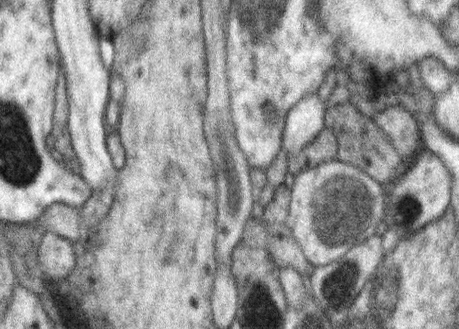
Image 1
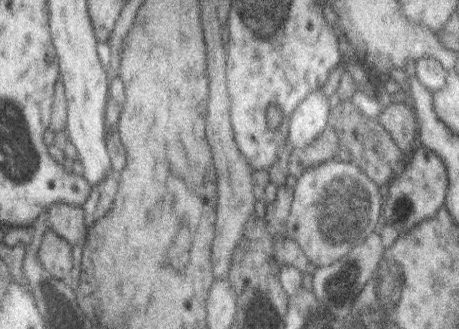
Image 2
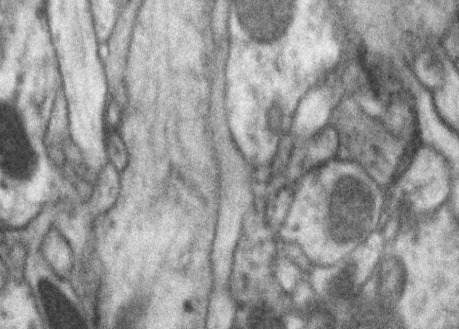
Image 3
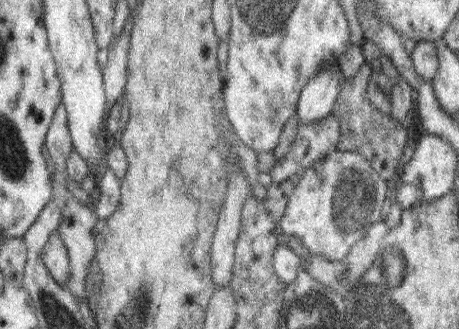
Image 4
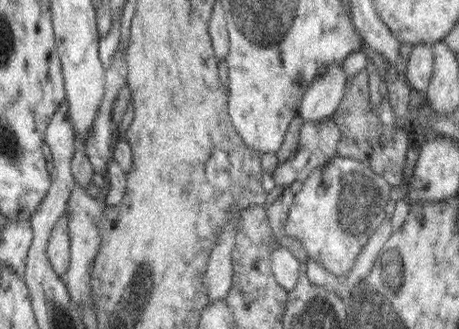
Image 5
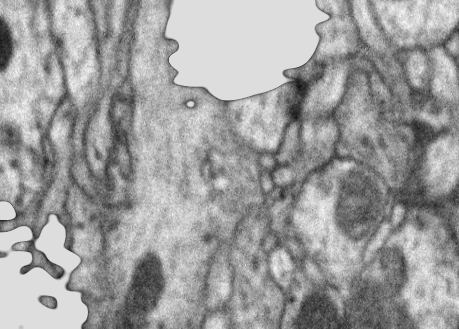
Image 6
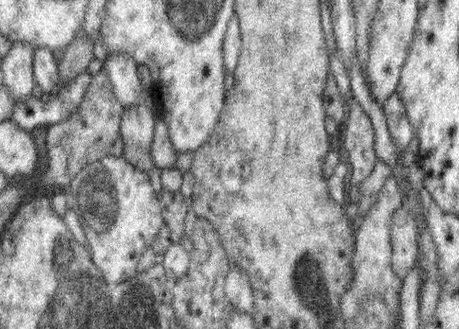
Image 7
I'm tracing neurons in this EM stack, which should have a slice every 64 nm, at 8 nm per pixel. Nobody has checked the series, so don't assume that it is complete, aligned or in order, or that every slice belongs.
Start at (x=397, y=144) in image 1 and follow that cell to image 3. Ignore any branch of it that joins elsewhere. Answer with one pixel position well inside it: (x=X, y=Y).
(x=403, y=122)

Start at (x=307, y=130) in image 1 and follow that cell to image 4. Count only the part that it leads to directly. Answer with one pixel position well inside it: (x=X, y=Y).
(x=322, y=94)

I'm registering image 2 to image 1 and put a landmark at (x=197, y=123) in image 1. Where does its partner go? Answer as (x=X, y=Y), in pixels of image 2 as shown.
(x=198, y=126)

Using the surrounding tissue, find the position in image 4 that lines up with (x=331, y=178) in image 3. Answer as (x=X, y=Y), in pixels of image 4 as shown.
(x=332, y=170)

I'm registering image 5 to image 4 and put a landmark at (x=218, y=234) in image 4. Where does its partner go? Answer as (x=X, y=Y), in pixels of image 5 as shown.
(x=216, y=242)

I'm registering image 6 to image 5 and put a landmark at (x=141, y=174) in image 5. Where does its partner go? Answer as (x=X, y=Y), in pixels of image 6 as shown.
(x=138, y=174)

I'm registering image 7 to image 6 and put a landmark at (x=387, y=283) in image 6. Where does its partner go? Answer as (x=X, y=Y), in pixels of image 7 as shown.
(x=69, y=278)

